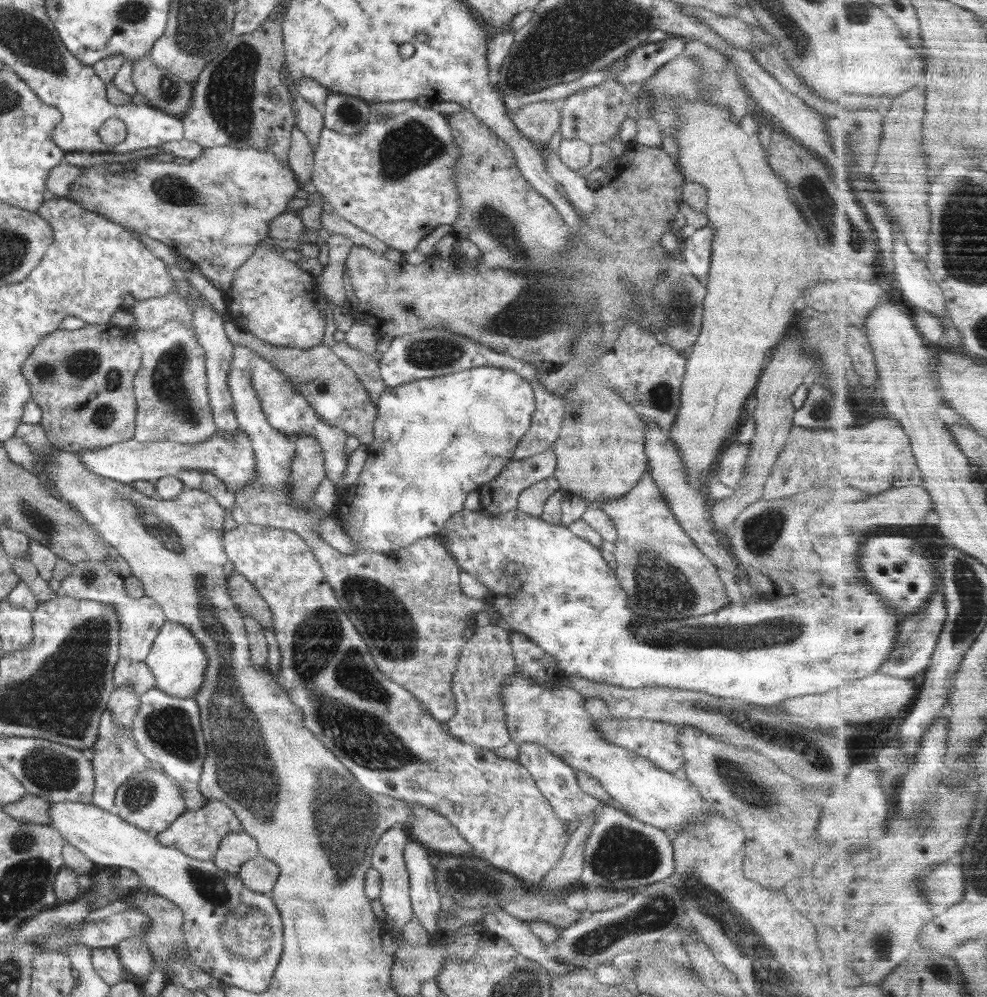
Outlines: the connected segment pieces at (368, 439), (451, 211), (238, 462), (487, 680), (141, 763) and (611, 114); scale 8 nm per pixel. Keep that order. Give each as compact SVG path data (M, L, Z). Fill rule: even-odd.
M225 320L224 328L232 344L253 350L258 356L269 360L274 369L291 378L291 382L304 395L320 419L330 426L341 428L347 435L356 436L362 445L368 447L372 444L378 416L377 406L371 403L366 389L354 375L352 368L348 368L329 346L322 344L307 349L279 347L256 338L232 320Z
M399 101L392 103L371 102L370 117L368 124L358 135L342 135L336 131L332 131L326 127L322 129L320 134L319 145L315 148L314 156L314 172L311 174L311 180L316 186L316 192L322 196L325 204L330 203L334 207L333 212L341 216L344 220L351 222L363 232L378 238L385 242L389 248L394 248L401 253L412 252L418 250L418 242L430 234L436 227L440 225L454 225L461 216L461 200L458 196L457 186L455 185L454 167L458 161L458 143L454 140L450 128L446 124L446 115L435 112L433 109L424 108L415 101Z
M240 430L233 437L217 433L208 440L196 444L180 444L172 441L150 441L143 443L134 438L94 450L81 450L77 453L87 471L98 476L131 484L135 480L155 482L164 476L177 477L181 470L211 472L232 491L240 490L255 478L257 466L253 456L251 440Z
M497 627L476 628L472 639L466 642L453 676L452 692L456 714L447 722L451 734L468 744L482 748L506 746L511 741L502 710L501 690L505 680L515 671L508 632Z
M108 710L100 718L97 741L94 742L93 748L89 750L87 755L92 761L95 782L91 803L111 813L116 811L114 802L118 787L122 786L137 772L142 772L147 768L159 767L158 764L148 760L138 748L131 729L130 731L119 729L119 726L112 720Z
M610 79L601 82L598 86L584 89L584 92L576 92L568 96L566 100L562 100L564 107L559 112L561 117L559 131L562 133L562 139L578 138L589 145L617 139L620 126L627 118L626 113L630 109L632 98L624 85Z

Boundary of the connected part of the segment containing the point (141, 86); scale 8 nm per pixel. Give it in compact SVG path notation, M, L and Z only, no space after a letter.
M149 54L137 58L132 61L133 71L132 78L134 86L137 88L137 93L144 96L146 104L156 109L161 109L164 113L168 113L174 117L182 118L192 99L193 84L187 83L175 74L172 74L165 68L160 68L151 62Z

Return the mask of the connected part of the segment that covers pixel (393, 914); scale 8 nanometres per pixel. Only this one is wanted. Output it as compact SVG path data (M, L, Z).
M402 826L389 828L375 844L371 855L371 866L374 867L381 876L381 899L380 904L386 912L386 923L388 926L405 925L413 916L411 898L409 895L409 874L405 867L404 848L408 838Z

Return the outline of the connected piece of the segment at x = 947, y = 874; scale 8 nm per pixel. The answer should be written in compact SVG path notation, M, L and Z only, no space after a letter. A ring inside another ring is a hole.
M959 860L938 865L938 868L922 881L928 900L934 906L946 906L946 910L948 906L960 904L967 891L964 874L965 868L962 868Z

